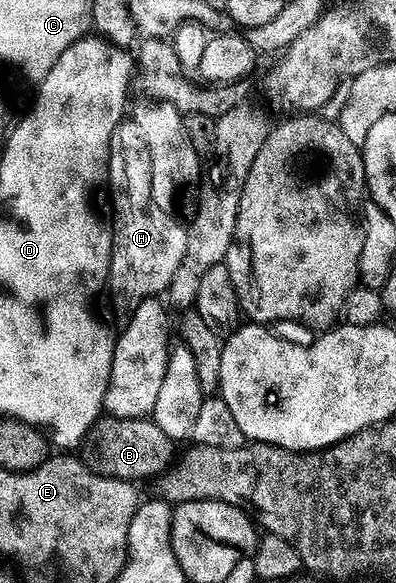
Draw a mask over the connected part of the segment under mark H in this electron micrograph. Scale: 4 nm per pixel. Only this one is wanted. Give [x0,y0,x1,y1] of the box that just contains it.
[108,119,186,318]

